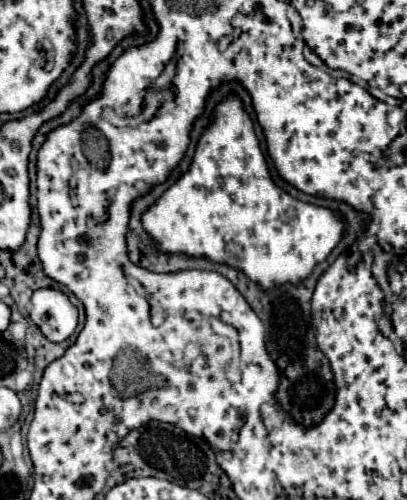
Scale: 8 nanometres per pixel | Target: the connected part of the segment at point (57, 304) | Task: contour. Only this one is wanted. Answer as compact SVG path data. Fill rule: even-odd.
M39 288L31 296L31 320L51 342L67 340L77 328L77 308L55 288Z

